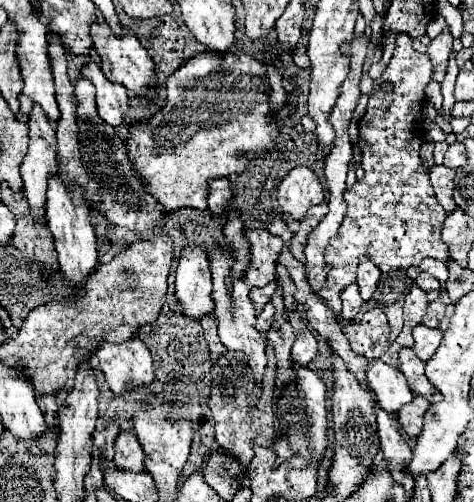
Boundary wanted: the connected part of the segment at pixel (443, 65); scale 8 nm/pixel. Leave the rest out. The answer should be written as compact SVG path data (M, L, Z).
M449 27L443 29L443 33L435 39L431 39L431 43L427 45L427 55L431 57L431 61L435 63L435 81L443 81L445 79L445 71L447 71L447 63L449 63L449 55L451 55L451 43L453 37L449 33Z

